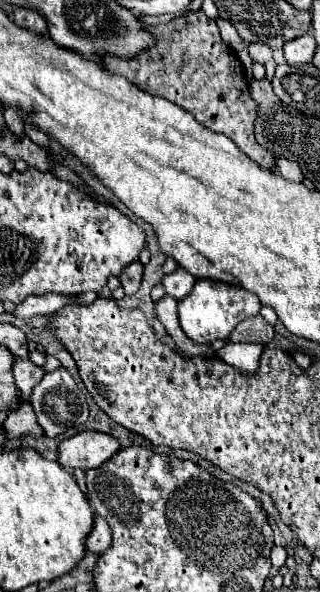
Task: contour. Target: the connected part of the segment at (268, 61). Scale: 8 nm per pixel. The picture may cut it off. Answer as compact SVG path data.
M252 42L248 46L248 52L250 52L252 60L260 62L266 68L266 78L272 80L274 78L274 68L276 68L276 62L272 58L272 50L266 44L262 44L262 42Z

